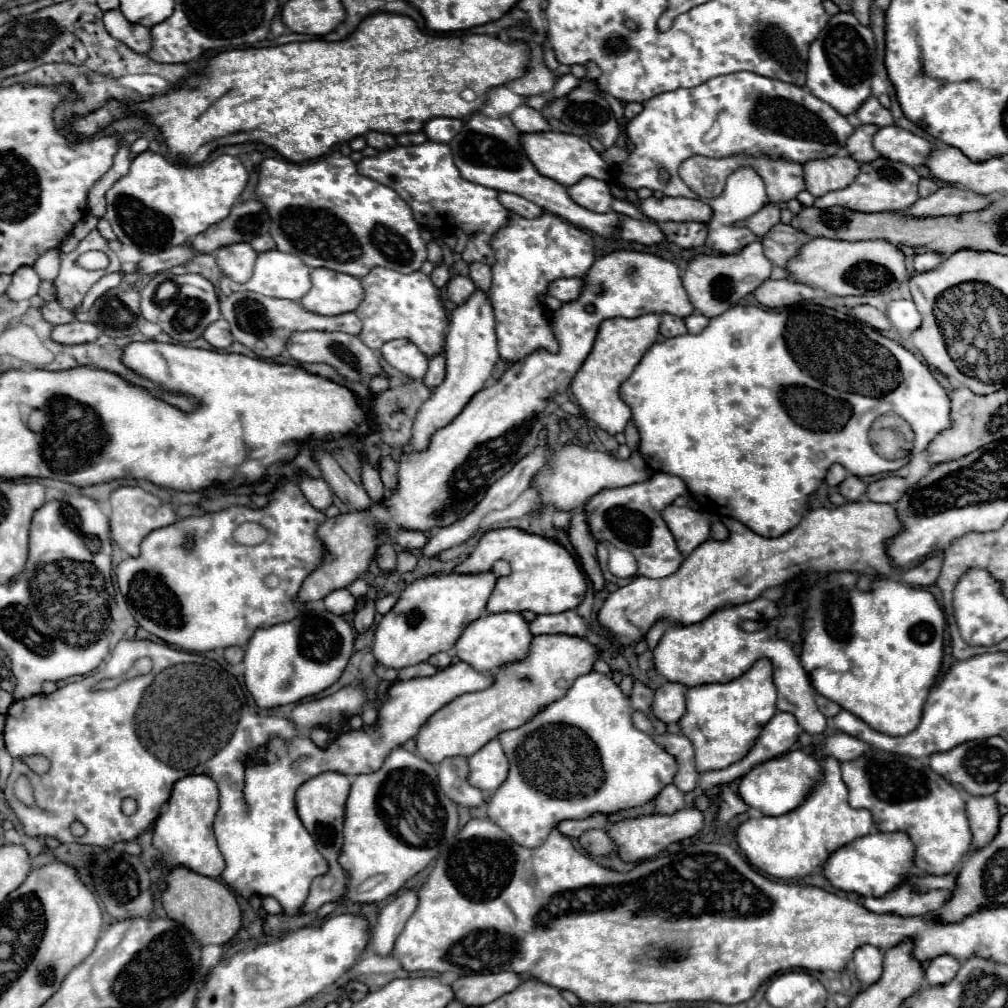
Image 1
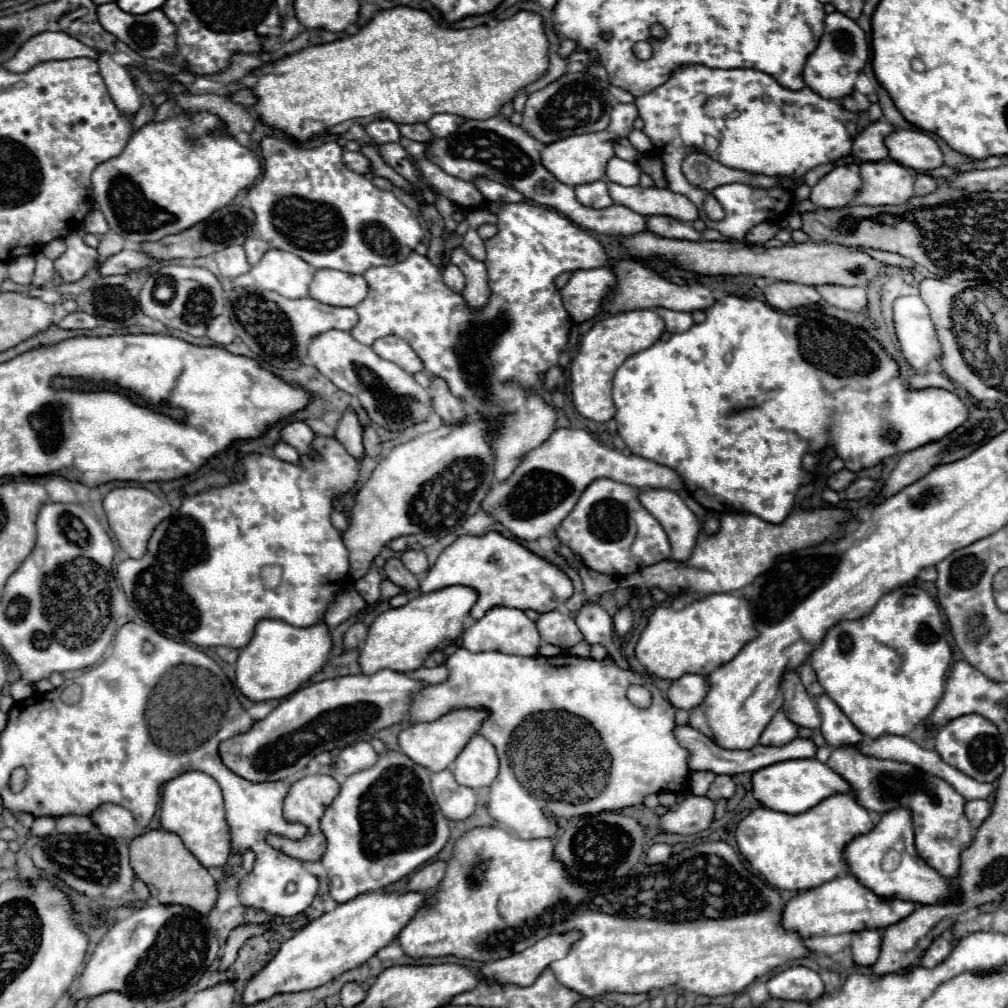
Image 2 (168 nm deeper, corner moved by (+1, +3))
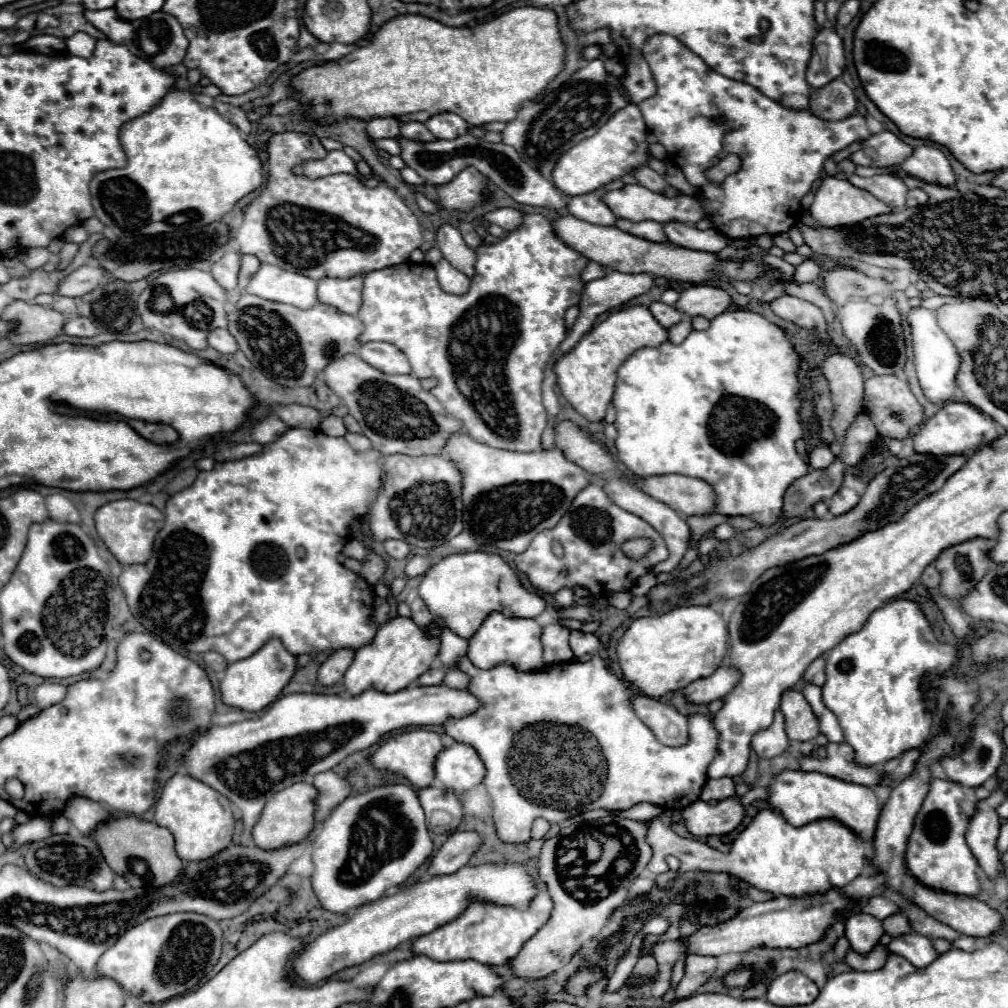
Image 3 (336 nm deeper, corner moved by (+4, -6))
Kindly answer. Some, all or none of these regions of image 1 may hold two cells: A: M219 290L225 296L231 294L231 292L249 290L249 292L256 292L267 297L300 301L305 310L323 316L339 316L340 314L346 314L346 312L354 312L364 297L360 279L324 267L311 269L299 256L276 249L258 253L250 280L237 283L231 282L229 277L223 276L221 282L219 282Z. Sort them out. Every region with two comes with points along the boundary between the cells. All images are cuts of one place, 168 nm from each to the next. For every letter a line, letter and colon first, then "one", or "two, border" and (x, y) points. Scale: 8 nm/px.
A: two, border (311, 269), (309, 275), (311, 281), (310, 288), (300, 298), (300, 301)

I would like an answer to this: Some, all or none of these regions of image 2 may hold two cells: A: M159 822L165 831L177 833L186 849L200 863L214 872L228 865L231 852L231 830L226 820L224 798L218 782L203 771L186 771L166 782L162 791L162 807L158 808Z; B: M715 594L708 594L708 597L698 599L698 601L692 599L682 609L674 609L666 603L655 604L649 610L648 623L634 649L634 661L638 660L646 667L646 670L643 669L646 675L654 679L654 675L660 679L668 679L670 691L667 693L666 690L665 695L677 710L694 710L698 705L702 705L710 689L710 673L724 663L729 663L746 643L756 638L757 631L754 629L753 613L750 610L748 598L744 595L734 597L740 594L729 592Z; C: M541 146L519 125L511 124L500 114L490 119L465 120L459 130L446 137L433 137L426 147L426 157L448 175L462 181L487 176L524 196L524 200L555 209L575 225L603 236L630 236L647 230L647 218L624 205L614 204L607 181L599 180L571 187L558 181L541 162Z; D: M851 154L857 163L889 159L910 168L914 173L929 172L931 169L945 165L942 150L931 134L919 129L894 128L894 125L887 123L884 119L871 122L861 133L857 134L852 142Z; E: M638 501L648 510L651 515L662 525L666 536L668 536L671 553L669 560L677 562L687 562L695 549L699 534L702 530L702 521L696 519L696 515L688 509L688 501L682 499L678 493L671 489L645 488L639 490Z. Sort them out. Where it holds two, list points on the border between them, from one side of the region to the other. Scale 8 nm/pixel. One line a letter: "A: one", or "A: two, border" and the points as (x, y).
A: one
B: two, border (708, 676), (686, 673), (669, 683)
C: two, border (574, 188), (575, 198), (586, 206), (603, 208), (613, 204)
D: two, border (895, 128), (884, 139), (888, 158)
E: one

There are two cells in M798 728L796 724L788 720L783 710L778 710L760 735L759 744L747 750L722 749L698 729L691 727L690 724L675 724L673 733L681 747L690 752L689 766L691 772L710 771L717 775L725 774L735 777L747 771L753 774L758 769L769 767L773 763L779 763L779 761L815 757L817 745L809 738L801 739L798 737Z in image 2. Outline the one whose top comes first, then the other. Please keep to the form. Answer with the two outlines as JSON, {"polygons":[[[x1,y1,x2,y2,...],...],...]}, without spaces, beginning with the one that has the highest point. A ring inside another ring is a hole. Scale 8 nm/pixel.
{"polygons":[[[778,710,760,735,759,745,783,747,797,737,798,728,783,710]],[[690,724,676,725,673,729,674,736,680,743,681,747,686,748,690,752,689,766,691,772,693,771,710,771,714,774,737,776,740,773,751,772,752,774,758,769,763,767,769,767,773,763,779,763,779,761,789,761,794,759,804,759,815,757,817,745,811,740,800,737,794,738,783,747,764,746,756,744,752,749,747,750,728,750,718,747,712,739,709,739,698,729,694,729]]]}

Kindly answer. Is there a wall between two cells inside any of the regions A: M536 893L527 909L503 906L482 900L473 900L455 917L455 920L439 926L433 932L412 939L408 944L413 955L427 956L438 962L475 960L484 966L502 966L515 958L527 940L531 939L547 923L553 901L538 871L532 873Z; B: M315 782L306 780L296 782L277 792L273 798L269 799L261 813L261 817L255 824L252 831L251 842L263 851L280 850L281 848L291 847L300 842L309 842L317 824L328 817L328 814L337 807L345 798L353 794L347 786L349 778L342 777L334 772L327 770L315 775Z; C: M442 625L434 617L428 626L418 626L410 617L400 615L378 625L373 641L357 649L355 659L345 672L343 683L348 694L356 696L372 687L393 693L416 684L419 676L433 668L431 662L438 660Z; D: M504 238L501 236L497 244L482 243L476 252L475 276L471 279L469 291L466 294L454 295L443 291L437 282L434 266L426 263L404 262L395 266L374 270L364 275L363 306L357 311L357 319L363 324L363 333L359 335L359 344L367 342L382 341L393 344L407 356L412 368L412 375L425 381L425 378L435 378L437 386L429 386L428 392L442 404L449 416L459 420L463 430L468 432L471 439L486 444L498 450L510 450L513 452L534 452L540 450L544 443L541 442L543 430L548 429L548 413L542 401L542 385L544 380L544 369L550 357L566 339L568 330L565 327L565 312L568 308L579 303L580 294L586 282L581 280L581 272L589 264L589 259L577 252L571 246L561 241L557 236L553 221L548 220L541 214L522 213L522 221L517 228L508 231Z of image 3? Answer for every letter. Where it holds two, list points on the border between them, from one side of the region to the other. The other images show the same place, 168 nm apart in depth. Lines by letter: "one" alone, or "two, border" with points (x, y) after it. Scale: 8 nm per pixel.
A: one
B: two, border (312, 782), (318, 792), (314, 809), (314, 821), (316, 824)
C: one
D: one

